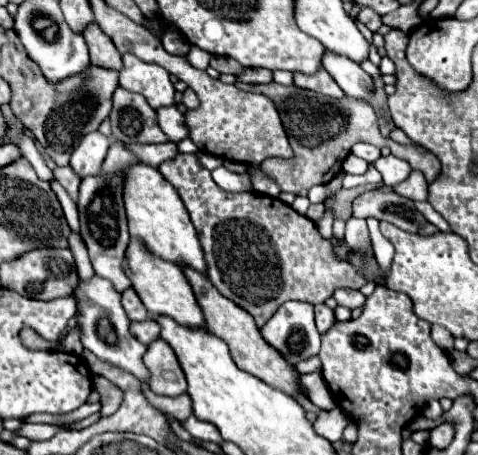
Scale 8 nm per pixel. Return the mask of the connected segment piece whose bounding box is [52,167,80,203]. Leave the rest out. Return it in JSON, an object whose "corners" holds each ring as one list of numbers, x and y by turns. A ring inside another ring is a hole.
{"corners":[[56,167,54,171,54,179,66,189,66,193,72,197,74,203,78,203,78,185,80,185,80,179,78,175,72,171,72,167]]}

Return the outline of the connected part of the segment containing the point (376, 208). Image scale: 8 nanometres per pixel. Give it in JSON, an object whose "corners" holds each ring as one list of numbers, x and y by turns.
{"corners":[[366,191,354,199,352,215,362,219,378,219,388,221,404,231,416,233,420,227,426,225,424,215,414,207,412,199,400,197,396,193,382,193,382,191]]}

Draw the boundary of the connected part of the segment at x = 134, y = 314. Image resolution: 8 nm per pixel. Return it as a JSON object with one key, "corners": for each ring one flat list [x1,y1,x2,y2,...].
{"corners":[[132,287,122,293,122,305,124,305,124,311,128,313,130,321,144,321,144,319,148,319,148,311,144,309,140,297,136,297,136,291]]}

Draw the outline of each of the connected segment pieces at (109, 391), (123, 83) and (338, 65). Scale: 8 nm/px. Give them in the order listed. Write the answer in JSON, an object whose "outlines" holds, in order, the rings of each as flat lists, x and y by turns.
{"outlines":[[[94,377,94,387,98,391,102,391,102,399,100,399,102,401,102,409,100,409,100,415,102,417,112,415,120,407,122,391,114,383,110,383,108,379,104,379,104,377]],[[124,53,122,61,124,69,120,71,120,87,144,95,152,109,174,105,176,91,164,67,144,63,132,53]],[[324,51,322,67,332,75,338,87,356,99,370,99,372,95,372,77,360,69,358,63,342,57,334,51]]]}

